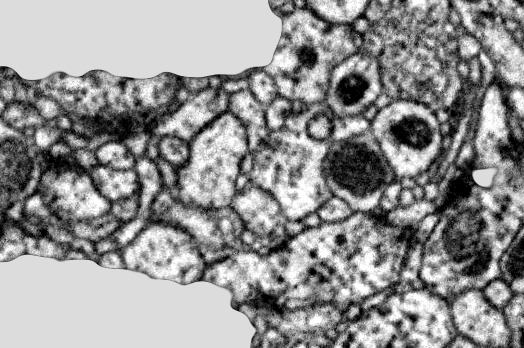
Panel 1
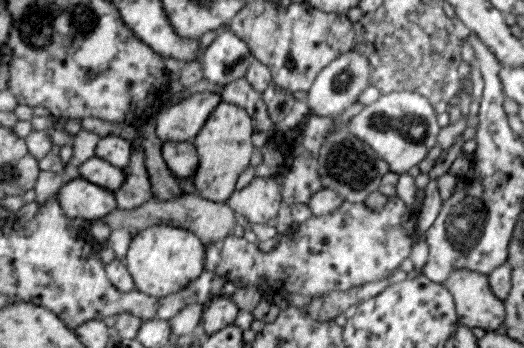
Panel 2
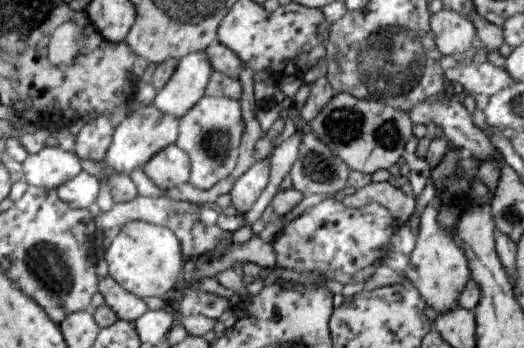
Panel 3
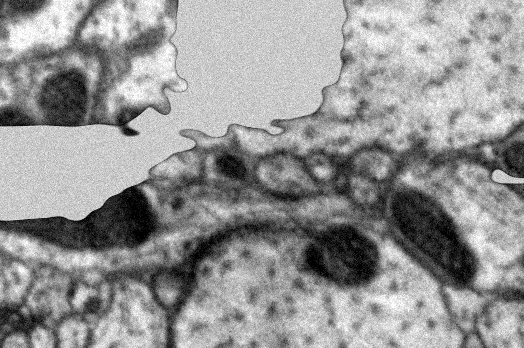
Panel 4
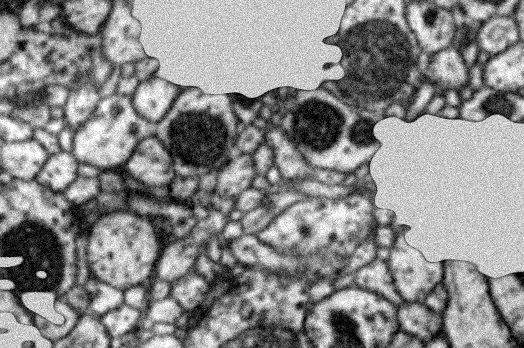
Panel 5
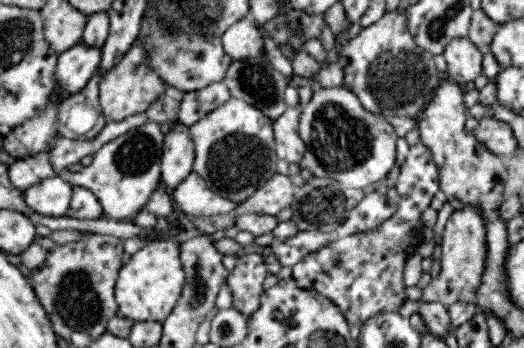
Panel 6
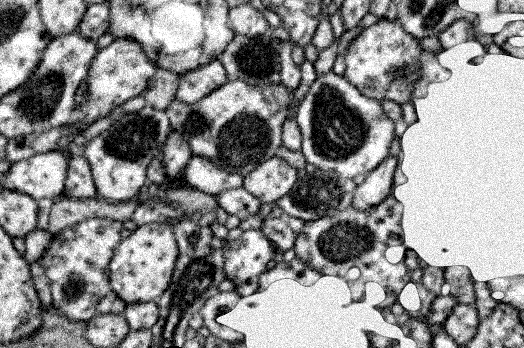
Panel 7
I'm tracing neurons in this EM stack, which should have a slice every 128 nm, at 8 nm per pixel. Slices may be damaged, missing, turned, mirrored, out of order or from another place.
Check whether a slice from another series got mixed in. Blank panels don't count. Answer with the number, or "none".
4

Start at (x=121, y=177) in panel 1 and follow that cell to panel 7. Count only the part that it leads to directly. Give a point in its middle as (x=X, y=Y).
(x=42, y=176)

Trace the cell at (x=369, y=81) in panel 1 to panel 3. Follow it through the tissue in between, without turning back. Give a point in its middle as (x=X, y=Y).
(x=281, y=160)

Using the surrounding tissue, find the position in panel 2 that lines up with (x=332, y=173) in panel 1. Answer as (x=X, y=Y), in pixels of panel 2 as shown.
(x=333, y=166)

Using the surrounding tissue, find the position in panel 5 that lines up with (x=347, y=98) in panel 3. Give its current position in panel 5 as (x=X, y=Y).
(x=329, y=96)

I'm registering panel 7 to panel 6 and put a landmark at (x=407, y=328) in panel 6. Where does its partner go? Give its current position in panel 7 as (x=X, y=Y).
(x=402, y=320)

